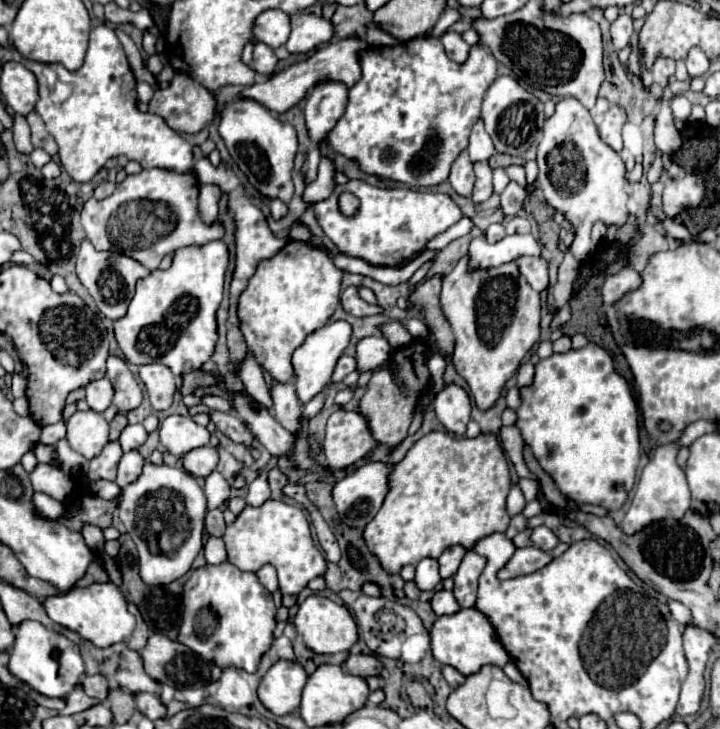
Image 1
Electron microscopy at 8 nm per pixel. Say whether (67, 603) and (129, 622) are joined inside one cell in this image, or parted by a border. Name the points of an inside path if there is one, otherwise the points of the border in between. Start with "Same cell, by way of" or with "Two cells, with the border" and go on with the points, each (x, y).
Same cell, by way of (98, 618)

